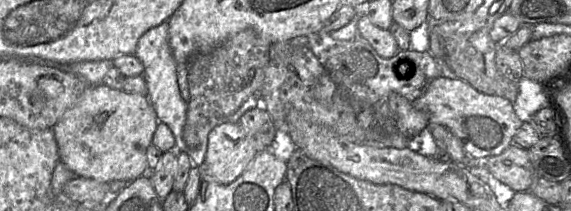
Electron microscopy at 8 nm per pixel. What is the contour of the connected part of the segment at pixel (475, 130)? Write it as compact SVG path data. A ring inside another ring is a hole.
M450 74L435 78L426 92L411 102L417 110L427 115L428 124L437 123L448 128L461 140L468 156L475 159L500 155L512 144L513 136L523 123L516 115L512 102L481 93L466 81Z

